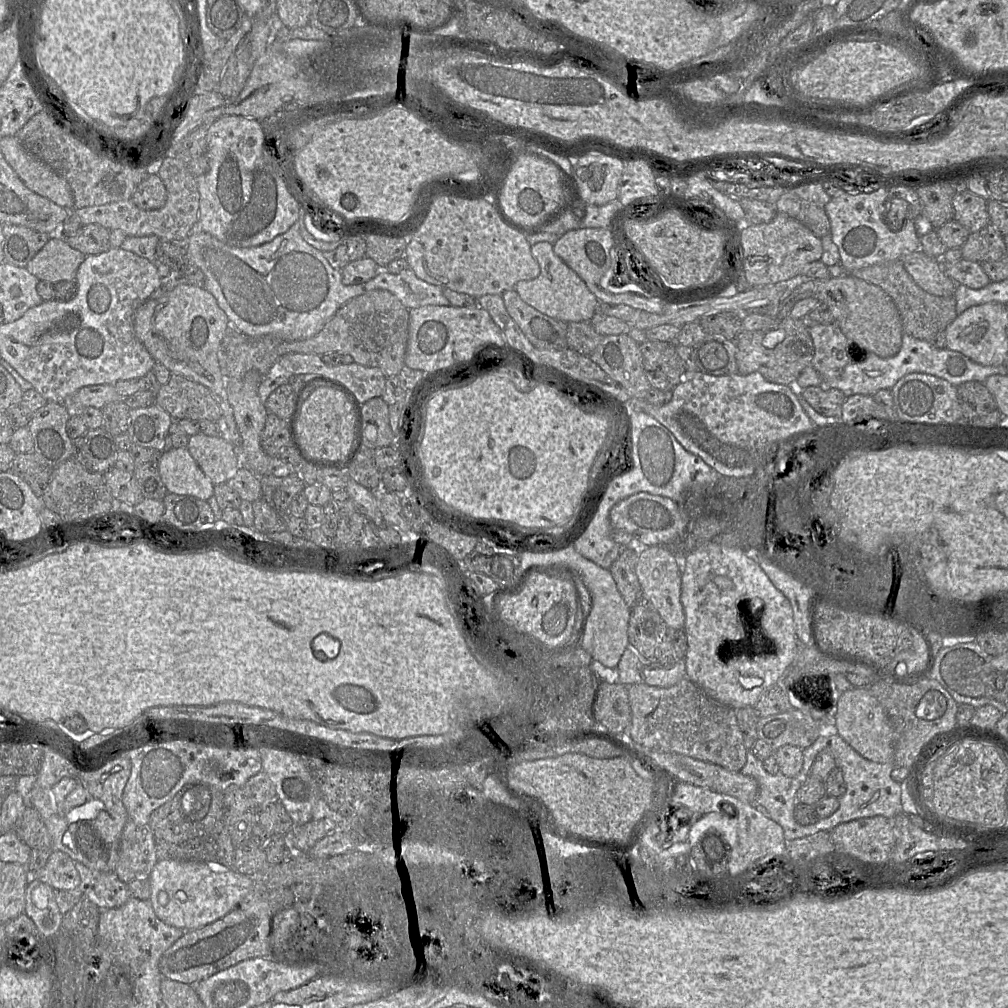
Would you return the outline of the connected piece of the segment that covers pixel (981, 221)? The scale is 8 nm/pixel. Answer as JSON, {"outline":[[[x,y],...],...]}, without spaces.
{"outline":[[[969,190],[955,193],[952,205],[954,219],[970,233],[980,231],[990,223],[987,201]]]}

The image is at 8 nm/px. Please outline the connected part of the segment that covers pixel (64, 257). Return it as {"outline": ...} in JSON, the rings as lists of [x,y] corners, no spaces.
{"outline":[[[59,234],[51,235],[49,241],[25,267],[29,273],[53,285],[76,279],[76,273],[86,256],[68,245]]]}

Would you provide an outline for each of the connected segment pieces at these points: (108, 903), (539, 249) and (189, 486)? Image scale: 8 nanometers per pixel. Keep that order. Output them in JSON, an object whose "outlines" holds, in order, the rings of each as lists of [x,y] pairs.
{"outlines":[[[[74,861],[74,865],[80,876],[78,890],[99,907],[100,912],[102,910],[119,907],[130,899],[131,893],[128,889],[128,884],[121,881],[115,872],[92,870],[78,861]]],[[[539,242],[531,246],[531,253],[540,266],[540,274],[532,280],[519,281],[515,291],[521,299],[544,315],[566,323],[590,322],[598,310],[598,299],[585,282],[554,253],[553,245]]],[[[187,447],[161,452],[158,467],[168,493],[203,501],[214,495],[213,483],[200,469]]]]}

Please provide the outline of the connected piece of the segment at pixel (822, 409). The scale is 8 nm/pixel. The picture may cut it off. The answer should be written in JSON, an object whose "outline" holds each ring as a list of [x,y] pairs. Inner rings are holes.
{"outline":[[[824,380],[823,384],[819,386],[809,386],[802,390],[802,397],[807,403],[819,414],[826,417],[837,417],[840,418],[842,406],[846,400],[846,396],[843,392],[836,388],[825,387]]]}

